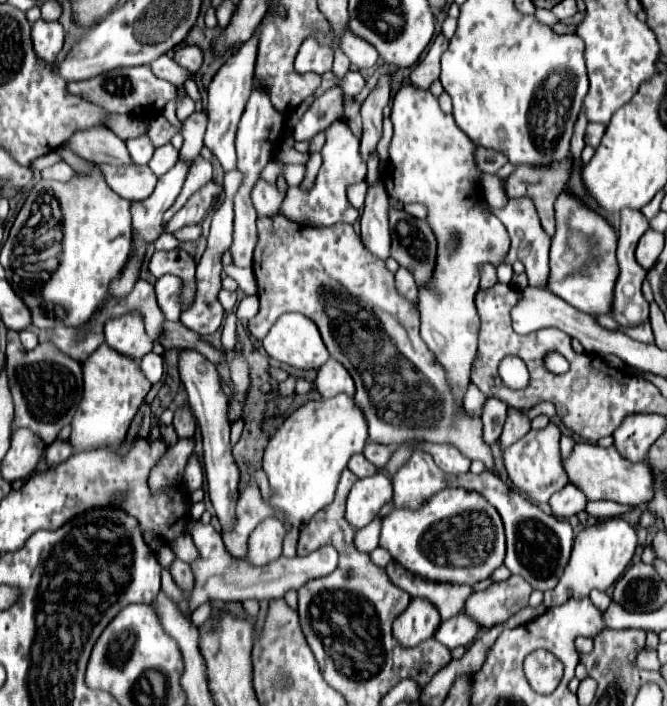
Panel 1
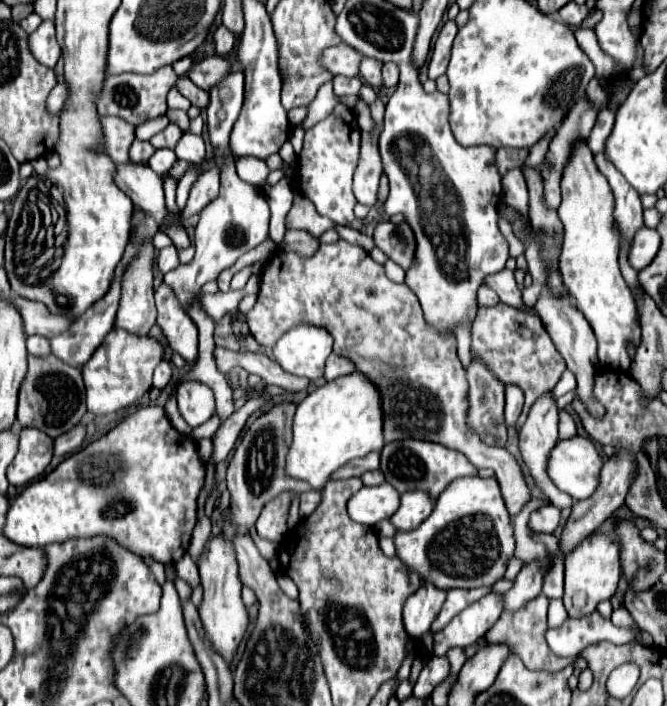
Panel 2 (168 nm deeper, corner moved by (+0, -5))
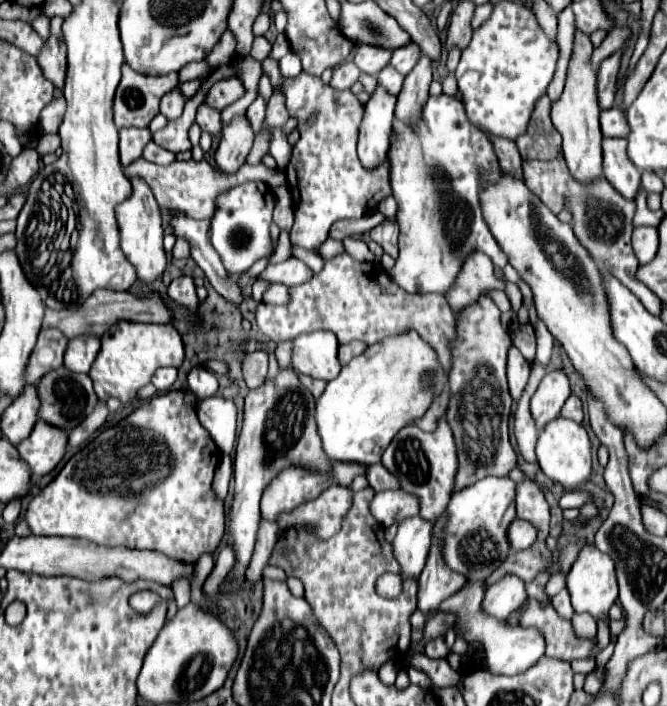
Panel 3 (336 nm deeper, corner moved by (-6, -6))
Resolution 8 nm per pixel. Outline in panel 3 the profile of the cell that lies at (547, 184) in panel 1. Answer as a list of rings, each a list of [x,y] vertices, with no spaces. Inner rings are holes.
[[[625,47],[619,49],[615,55],[609,55],[597,73],[597,97],[601,109],[611,109],[615,105],[615,93],[617,93],[617,75],[619,75],[619,63]]]

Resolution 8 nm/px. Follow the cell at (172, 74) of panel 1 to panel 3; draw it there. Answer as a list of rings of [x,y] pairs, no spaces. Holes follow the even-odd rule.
[[[203,103],[203,105],[199,107],[199,111],[197,111],[197,125],[201,127],[201,131],[209,133],[211,137],[213,137],[213,135],[219,135],[219,133],[221,133],[221,127],[223,127],[219,111],[211,109],[207,103]]]

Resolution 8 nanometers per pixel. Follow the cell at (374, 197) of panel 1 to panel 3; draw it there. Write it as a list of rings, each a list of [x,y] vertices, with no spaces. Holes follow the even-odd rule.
[[[375,87],[373,95],[365,103],[363,121],[359,127],[359,159],[367,169],[381,165],[389,151],[391,121],[395,109],[395,95],[389,95],[385,87]]]

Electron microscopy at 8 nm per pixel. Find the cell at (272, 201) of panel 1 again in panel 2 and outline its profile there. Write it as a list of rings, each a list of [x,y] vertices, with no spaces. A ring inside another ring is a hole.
[[[219,162],[215,168],[211,168],[209,172],[203,172],[197,182],[191,188],[187,206],[181,212],[183,220],[189,220],[193,216],[197,216],[209,202],[213,202],[213,198],[217,198],[219,194]]]

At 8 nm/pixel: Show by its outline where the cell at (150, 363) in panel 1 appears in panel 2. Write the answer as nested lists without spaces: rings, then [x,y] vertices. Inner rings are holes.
[[[161,362],[161,364],[157,364],[157,368],[155,368],[155,374],[153,374],[153,386],[155,388],[165,388],[167,386],[167,382],[171,380],[171,366],[169,366],[169,362]]]

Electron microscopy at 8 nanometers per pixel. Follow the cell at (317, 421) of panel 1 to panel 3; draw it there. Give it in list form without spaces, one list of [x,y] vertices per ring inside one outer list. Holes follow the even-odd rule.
[[[417,331],[369,345],[341,369],[339,377],[329,381],[325,393],[317,399],[315,417],[325,455],[335,461],[379,463],[397,431],[419,419],[431,405],[431,399],[445,389],[445,383],[447,375],[439,367],[439,357],[429,343],[423,343]]]

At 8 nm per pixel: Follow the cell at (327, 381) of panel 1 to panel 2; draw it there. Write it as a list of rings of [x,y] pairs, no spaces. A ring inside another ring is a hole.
[[[331,354],[327,358],[327,364],[325,364],[325,380],[333,380],[333,378],[341,378],[341,376],[349,376],[353,374],[353,364],[337,354]]]

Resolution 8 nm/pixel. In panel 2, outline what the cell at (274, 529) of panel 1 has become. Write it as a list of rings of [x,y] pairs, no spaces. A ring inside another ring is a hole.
[[[283,492],[277,498],[269,500],[257,518],[257,534],[265,540],[281,540],[287,532],[287,512],[293,494]]]

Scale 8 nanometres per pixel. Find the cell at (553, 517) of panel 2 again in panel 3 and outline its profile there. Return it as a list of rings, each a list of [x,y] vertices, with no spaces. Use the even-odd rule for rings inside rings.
[[[515,519],[515,523],[511,523],[511,527],[507,529],[507,539],[511,539],[511,551],[523,551],[533,545],[533,541],[537,539],[537,531],[531,523]]]

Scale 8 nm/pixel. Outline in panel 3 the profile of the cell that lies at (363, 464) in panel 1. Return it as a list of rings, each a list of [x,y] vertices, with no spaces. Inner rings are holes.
[[[381,463],[369,467],[369,475],[367,475],[367,479],[369,479],[369,485],[371,485],[375,491],[399,489],[399,481],[395,479],[395,475],[391,475]]]

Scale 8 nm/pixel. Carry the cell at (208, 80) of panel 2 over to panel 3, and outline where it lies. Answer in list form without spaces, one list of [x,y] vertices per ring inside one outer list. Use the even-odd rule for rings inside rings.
[[[231,77],[231,79],[225,79],[225,81],[215,83],[215,85],[209,89],[207,103],[209,103],[209,107],[215,107],[217,111],[223,111],[225,107],[229,107],[231,103],[235,103],[235,101],[241,99],[243,95],[245,95],[243,83],[241,83],[237,77]]]

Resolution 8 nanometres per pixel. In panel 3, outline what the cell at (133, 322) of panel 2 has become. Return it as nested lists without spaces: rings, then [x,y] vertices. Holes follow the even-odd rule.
[[[131,177],[129,179],[133,185],[133,193],[127,197],[125,203],[115,207],[115,217],[117,225],[121,229],[121,249],[127,255],[127,259],[133,263],[137,269],[137,277],[145,283],[151,283],[165,271],[165,251],[163,251],[163,227],[161,227],[161,213],[159,205],[153,197],[151,187],[143,183],[141,177]]]

